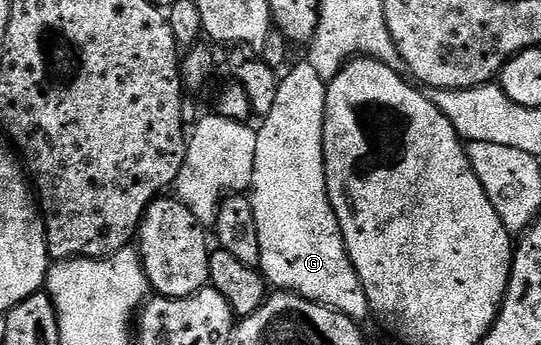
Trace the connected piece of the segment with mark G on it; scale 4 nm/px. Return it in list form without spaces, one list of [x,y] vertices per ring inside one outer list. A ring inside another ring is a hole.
[[[307,62],[293,63],[280,80],[274,106],[270,114],[263,117],[261,124],[264,125],[259,125],[256,133],[258,150],[254,154],[254,178],[250,189],[254,223],[258,226],[258,247],[262,250],[259,271],[273,289],[290,292],[326,306],[333,312],[346,314],[351,320],[364,322],[370,316],[366,290],[350,262],[326,186],[324,115],[327,93],[327,83],[318,78],[314,66]]]

